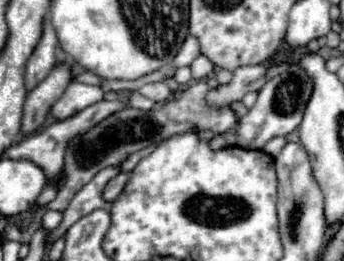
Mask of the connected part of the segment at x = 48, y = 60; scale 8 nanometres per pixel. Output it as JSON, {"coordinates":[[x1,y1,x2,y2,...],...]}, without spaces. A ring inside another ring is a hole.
{"coordinates":[[49,19,43,21,43,33,41,33,41,39,33,51,33,55,29,57,27,61,27,67,25,67,25,87,27,91,31,91,37,83,41,83,49,73,51,69,55,67,55,47,57,47,57,37,55,37,55,31,49,23]]}

